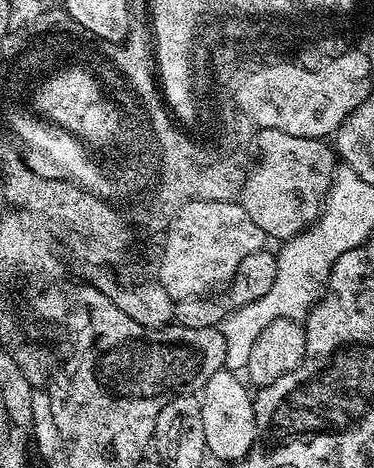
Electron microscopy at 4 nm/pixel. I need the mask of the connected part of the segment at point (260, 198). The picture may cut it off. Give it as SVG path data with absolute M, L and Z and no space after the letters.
M268 127L254 132L253 147L263 154L263 160L248 170L238 202L272 240L289 240L307 230L318 218L323 199L335 178L336 152L324 140L293 137L293 133Z

